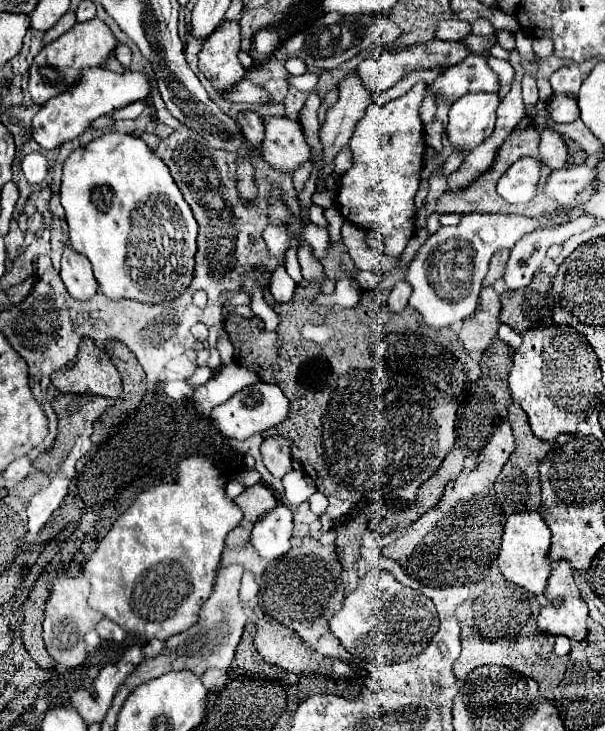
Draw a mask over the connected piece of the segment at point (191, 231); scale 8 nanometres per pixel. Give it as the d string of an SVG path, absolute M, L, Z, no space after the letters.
M112 131L86 147L76 149L64 163L60 195L70 231L70 245L92 263L98 287L106 297L114 301L132 299L148 305L160 305L180 297L188 289L196 265L198 223L168 167L146 147L142 139Z

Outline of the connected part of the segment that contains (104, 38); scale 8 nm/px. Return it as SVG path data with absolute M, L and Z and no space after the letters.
M92 19L86 23L76 23L70 31L66 31L56 41L44 45L40 53L34 57L28 79L28 93L34 103L44 105L48 99L64 93L70 85L74 85L84 67L102 67L106 59L112 55L116 47L116 37L108 29L108 25L100 19Z

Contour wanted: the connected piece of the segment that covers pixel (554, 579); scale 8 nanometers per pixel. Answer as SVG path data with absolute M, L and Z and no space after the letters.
M558 561L554 565L544 595L546 595L548 603L542 607L542 611L538 615L538 627L550 635L566 635L572 641L584 641L588 635L588 625L586 625L588 605L580 597L580 591L574 583L574 569L572 569L572 565L568 565L568 561Z

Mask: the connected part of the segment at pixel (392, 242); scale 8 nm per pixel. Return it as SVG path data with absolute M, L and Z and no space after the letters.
M416 83L406 95L388 101L386 105L368 105L364 117L356 123L350 149L352 173L344 173L338 189L338 211L350 223L370 229L384 239L382 255L398 259L410 237L416 231L414 223L414 195L420 185L420 171L424 167L424 125L420 121L420 103L424 99L424 83Z

